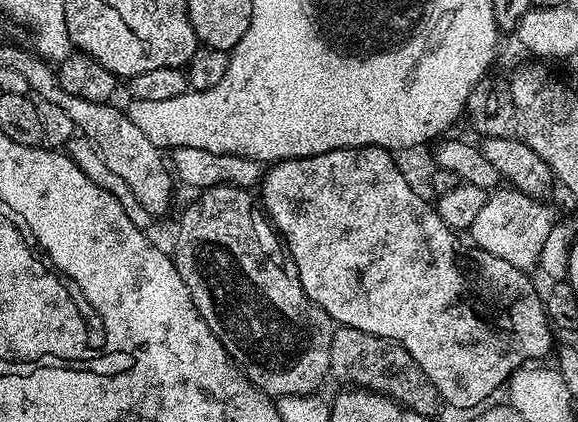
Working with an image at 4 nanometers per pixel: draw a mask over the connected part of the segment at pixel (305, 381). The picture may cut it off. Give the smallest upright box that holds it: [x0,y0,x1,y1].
[172,184,335,398]

